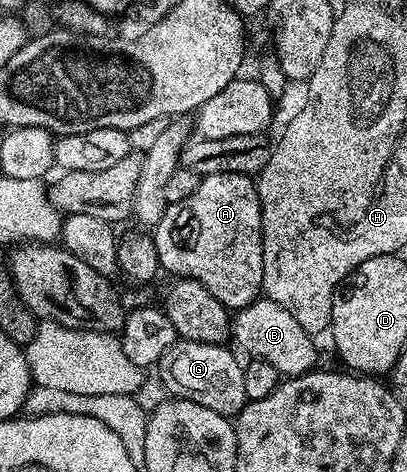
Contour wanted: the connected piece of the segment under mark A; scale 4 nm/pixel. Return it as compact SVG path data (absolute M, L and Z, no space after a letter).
M218 173L201 178L198 189L186 197L186 201L168 204L162 221L154 229L156 252L160 266L172 277L187 277L201 283L206 290L214 293L218 301L229 309L239 309L261 298L262 281L262 217L260 198L256 184L249 176L238 173Z

